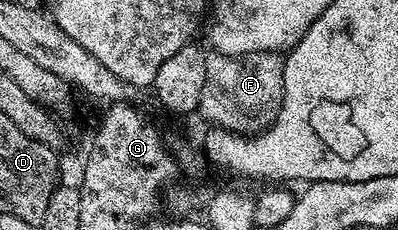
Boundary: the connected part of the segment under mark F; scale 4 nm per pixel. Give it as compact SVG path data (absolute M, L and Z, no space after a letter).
M211 53L206 59L204 92L200 92L197 113L214 128L229 130L235 136L253 136L269 130L282 107L284 96L284 61L281 53L259 54Z

